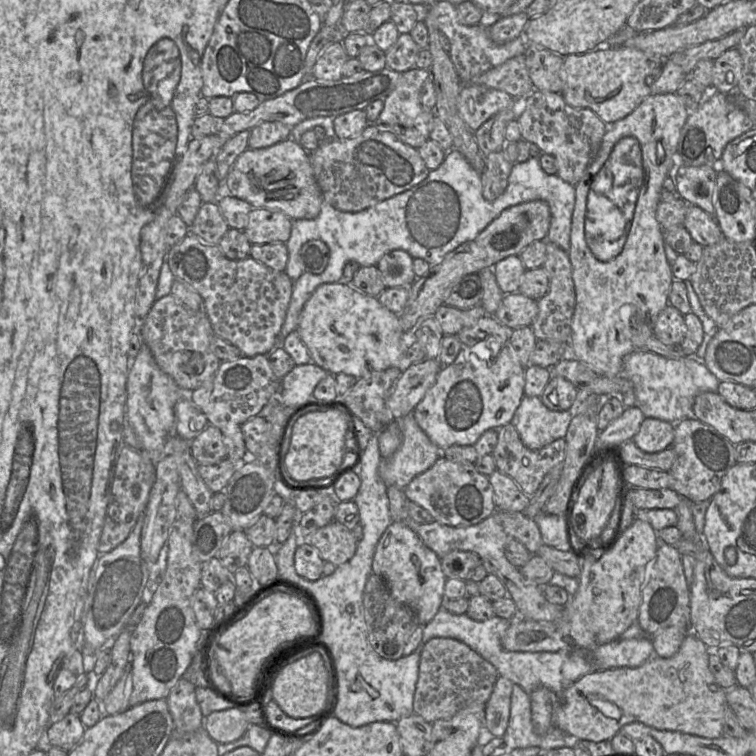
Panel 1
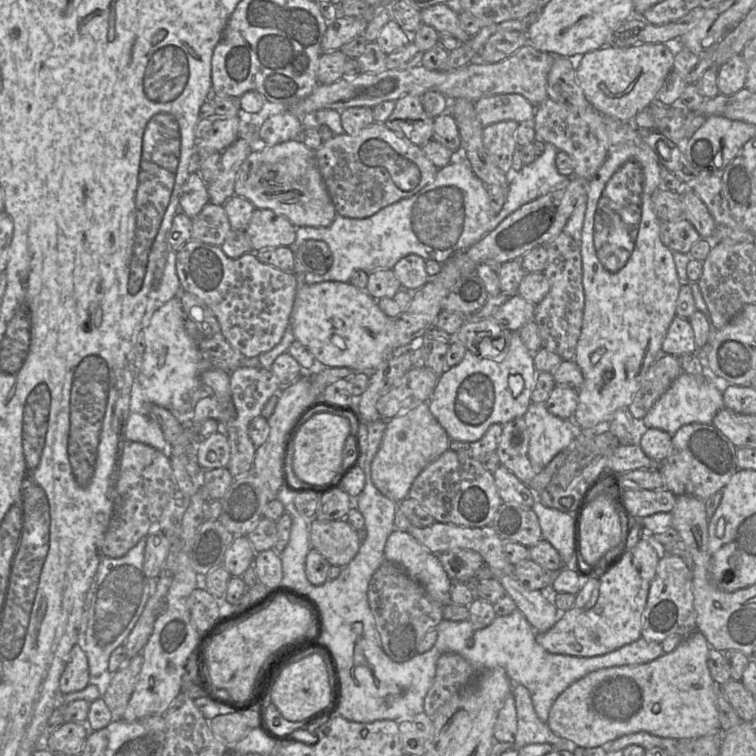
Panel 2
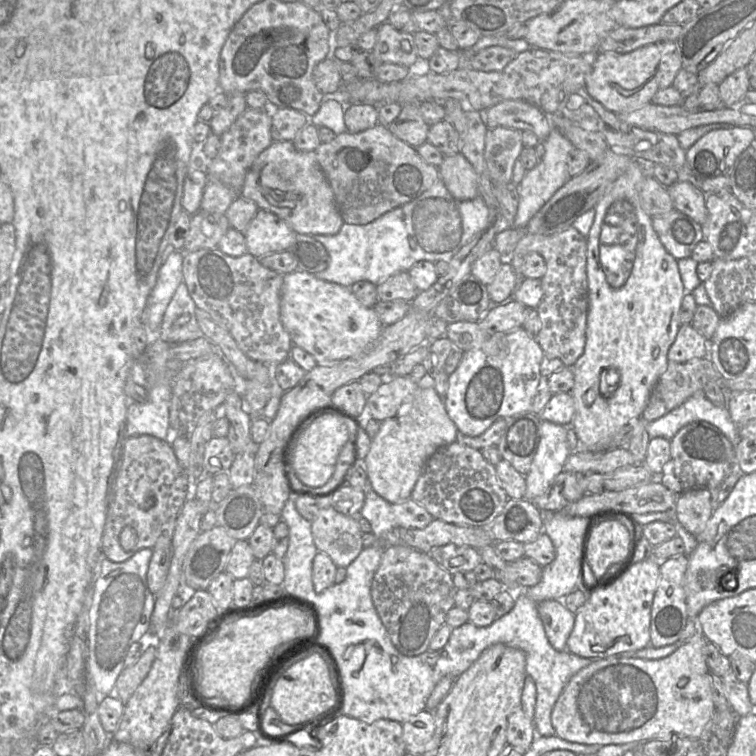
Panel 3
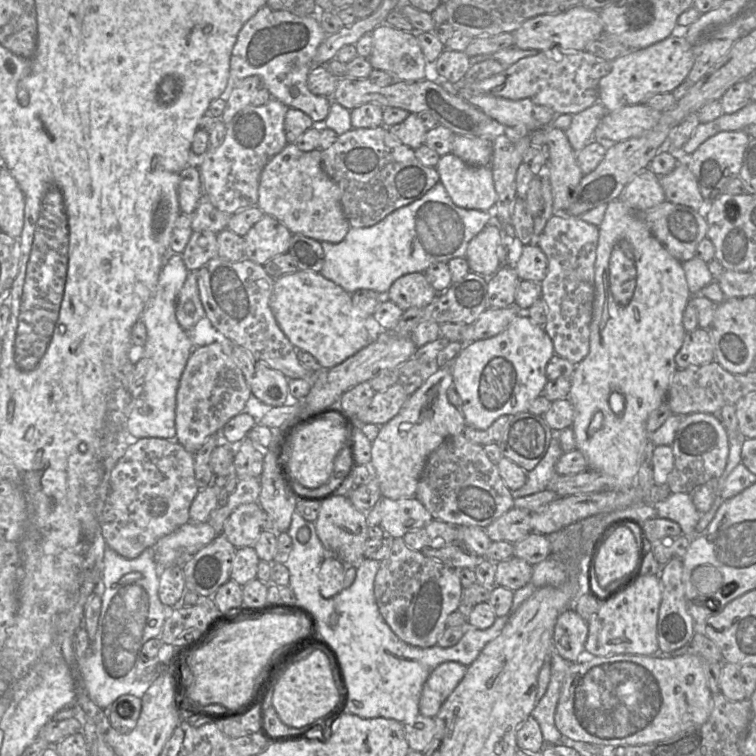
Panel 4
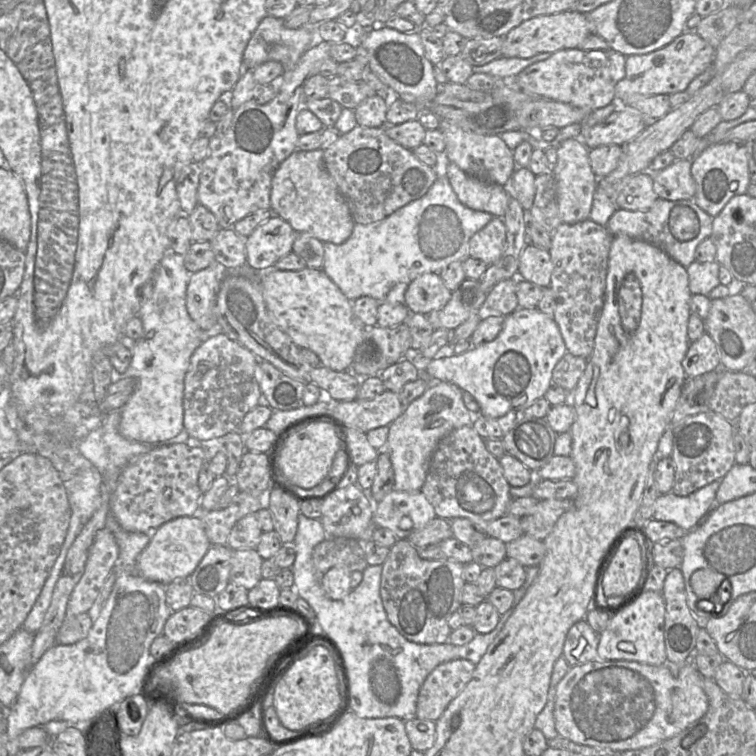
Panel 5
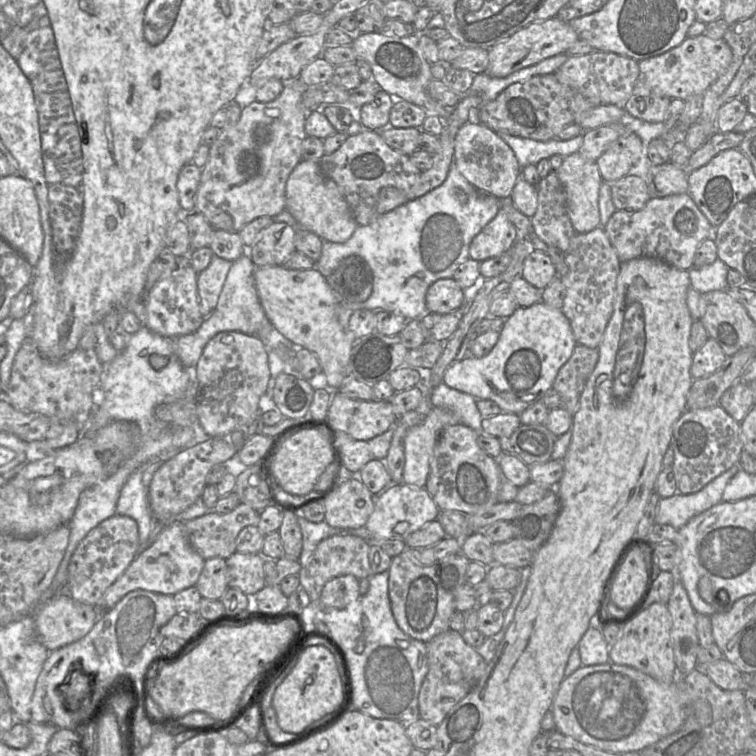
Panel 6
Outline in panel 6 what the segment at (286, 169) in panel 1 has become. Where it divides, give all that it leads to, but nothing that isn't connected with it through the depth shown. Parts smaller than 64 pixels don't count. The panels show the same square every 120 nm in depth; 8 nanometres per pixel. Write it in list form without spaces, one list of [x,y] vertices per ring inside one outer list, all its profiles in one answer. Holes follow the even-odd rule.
[[[301,160],[286,183],[286,209],[298,227],[318,235],[323,241],[346,242],[354,233],[356,223],[351,209],[337,184],[322,172],[319,162]]]

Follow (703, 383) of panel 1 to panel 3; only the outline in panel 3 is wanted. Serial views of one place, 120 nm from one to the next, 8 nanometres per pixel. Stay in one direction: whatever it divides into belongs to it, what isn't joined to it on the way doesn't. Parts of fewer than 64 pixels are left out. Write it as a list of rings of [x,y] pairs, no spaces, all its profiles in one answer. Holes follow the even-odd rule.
[[[703,391],[696,392],[680,406],[647,423],[646,431],[650,439],[662,437],[671,440],[682,427],[694,421],[705,421],[721,430],[736,453],[736,446],[741,441],[738,426],[732,421],[728,408],[715,406]]]

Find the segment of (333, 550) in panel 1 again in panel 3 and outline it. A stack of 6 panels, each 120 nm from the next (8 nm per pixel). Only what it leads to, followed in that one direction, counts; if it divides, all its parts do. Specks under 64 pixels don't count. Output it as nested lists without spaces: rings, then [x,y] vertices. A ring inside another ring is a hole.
[[[326,502],[311,527],[318,551],[328,555],[337,567],[347,568],[364,549],[358,517],[343,515]]]

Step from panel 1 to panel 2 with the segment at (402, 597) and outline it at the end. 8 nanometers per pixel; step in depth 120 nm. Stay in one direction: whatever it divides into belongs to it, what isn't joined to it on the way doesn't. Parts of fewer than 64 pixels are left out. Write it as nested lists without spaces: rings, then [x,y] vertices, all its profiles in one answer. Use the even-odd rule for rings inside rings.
[[[395,529],[388,537],[385,545],[385,560],[401,566],[407,574],[420,583],[430,597],[442,605],[448,605],[452,580],[443,569],[437,555],[428,551],[408,532]]]

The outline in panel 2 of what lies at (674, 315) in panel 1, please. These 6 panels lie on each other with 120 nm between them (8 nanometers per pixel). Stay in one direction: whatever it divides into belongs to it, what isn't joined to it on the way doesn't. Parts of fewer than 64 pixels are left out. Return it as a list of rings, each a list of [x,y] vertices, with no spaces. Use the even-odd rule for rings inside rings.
[[[676,316],[672,320],[662,344],[662,352],[675,357],[697,353],[694,332],[689,319]]]

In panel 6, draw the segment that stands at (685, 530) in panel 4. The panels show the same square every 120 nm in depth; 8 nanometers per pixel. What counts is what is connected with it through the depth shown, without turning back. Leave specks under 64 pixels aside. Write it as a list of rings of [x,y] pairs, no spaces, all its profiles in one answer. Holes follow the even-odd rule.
[[[738,465],[732,466],[696,493],[676,493],[661,498],[656,509],[656,524],[667,524],[680,529],[692,518],[719,504],[726,485],[739,470]]]

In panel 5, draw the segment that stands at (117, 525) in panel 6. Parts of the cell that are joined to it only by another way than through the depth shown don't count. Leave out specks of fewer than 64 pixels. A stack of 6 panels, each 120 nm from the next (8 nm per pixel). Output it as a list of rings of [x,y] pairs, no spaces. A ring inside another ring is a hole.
[[[106,528],[99,530],[89,549],[84,573],[67,603],[65,619],[88,612],[119,556],[115,536]]]

